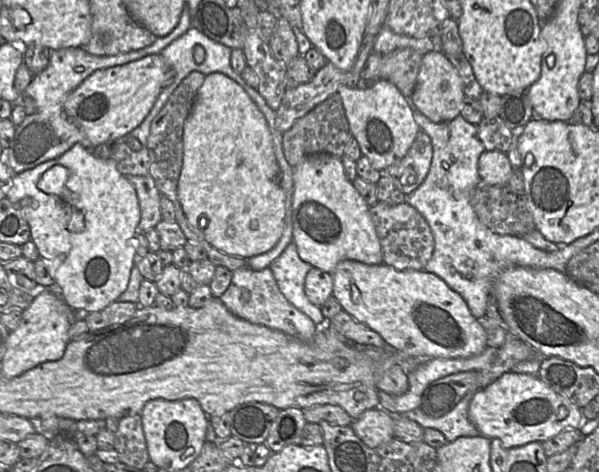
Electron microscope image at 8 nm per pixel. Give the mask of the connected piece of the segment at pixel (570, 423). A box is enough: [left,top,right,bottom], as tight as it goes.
[468,373,581,448]

